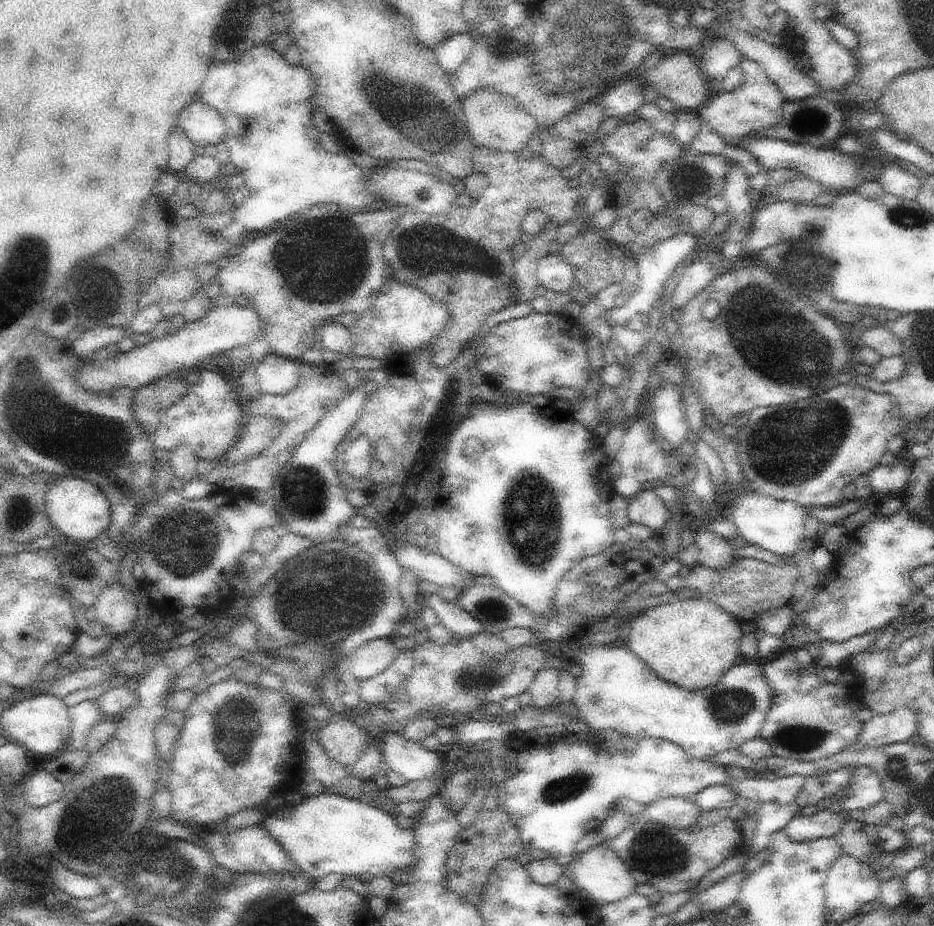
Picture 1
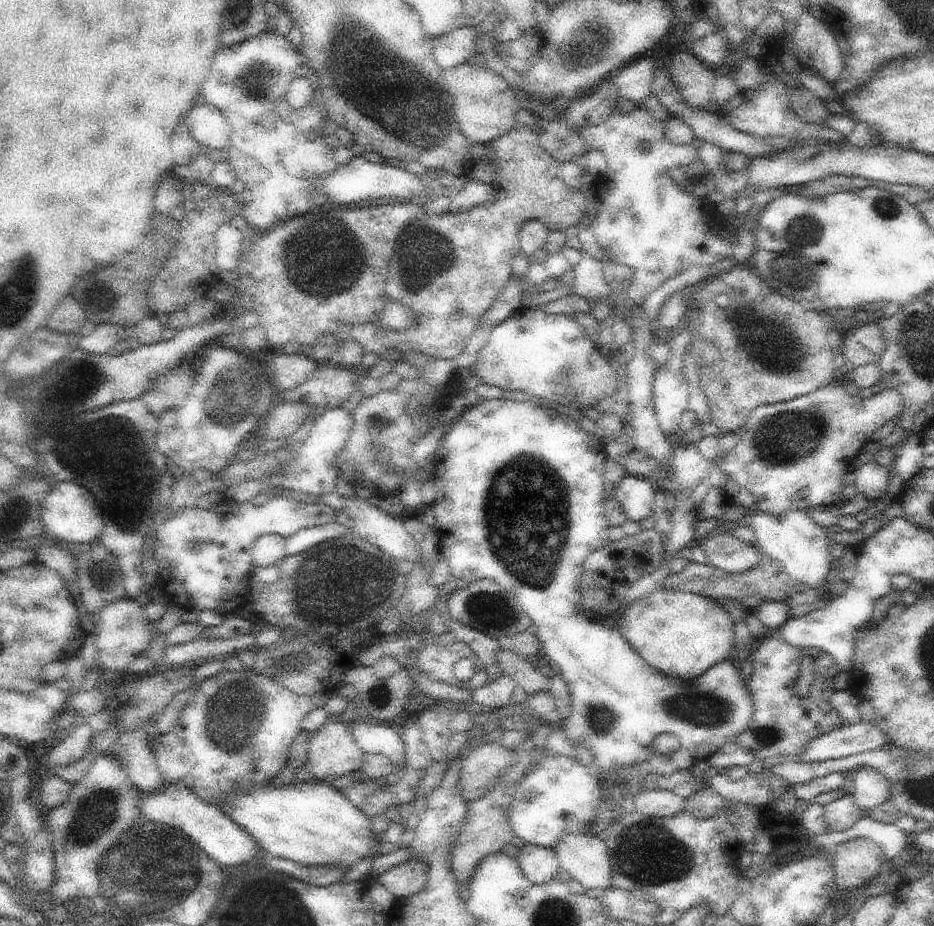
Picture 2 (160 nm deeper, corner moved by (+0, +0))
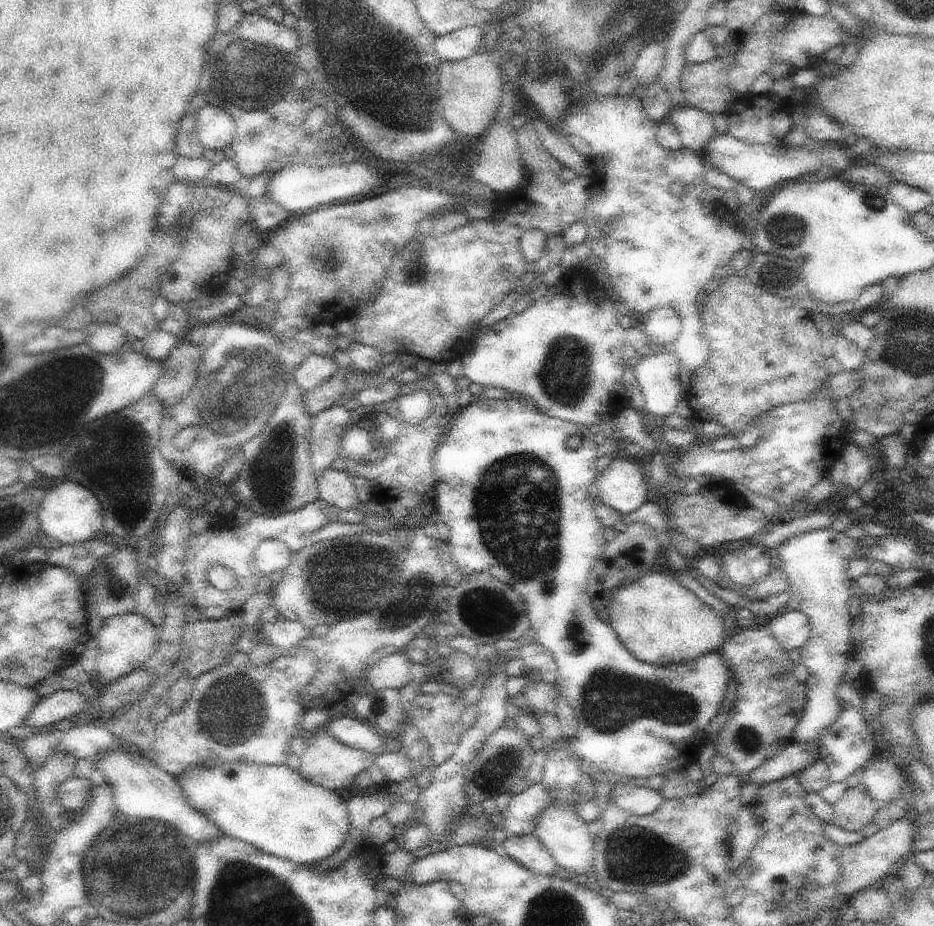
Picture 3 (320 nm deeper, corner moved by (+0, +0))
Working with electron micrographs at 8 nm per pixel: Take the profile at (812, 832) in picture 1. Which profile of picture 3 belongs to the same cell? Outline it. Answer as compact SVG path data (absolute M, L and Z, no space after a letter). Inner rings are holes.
M859 784L850 787L833 805L833 824L849 831L864 830L869 824L875 822L878 814L879 802Z

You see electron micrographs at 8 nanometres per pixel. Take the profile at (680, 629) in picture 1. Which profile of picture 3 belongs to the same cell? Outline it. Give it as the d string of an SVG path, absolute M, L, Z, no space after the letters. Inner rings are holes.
M668 570L648 572L620 587L609 604L609 623L619 641L642 662L654 666L683 663L720 651L727 639L721 613L686 589Z

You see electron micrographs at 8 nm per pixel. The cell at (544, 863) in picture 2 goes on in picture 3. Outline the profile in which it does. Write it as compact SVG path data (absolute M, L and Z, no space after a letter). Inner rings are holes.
M534 833L513 836L503 842L506 856L535 873L549 875L559 868L550 851L536 838Z

